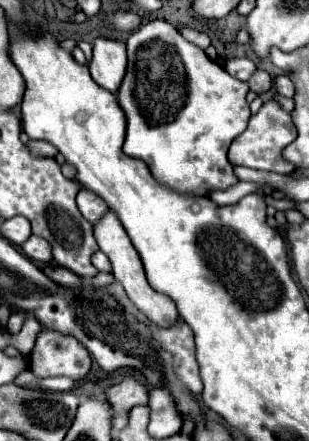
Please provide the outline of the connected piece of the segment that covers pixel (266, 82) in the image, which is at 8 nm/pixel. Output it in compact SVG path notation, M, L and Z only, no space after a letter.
M258 69L249 79L250 90L260 95L271 88L272 82L272 78L266 71Z

